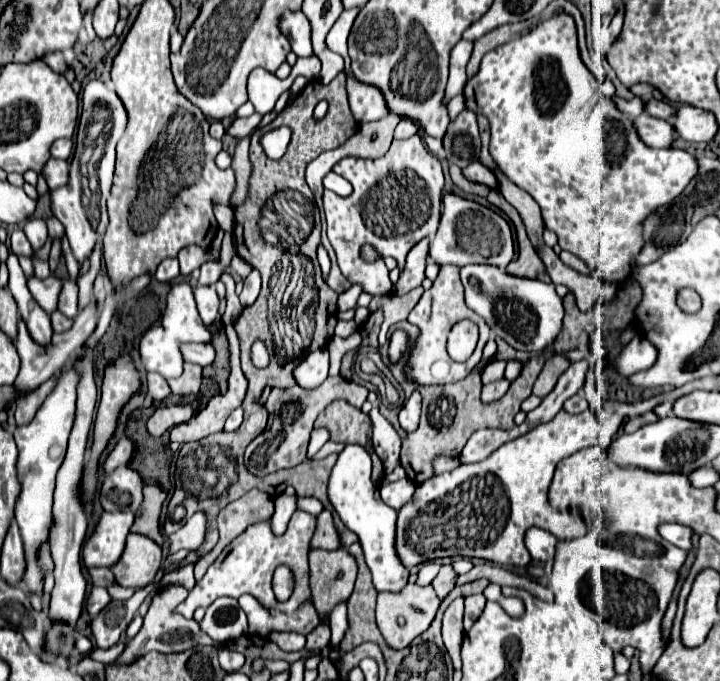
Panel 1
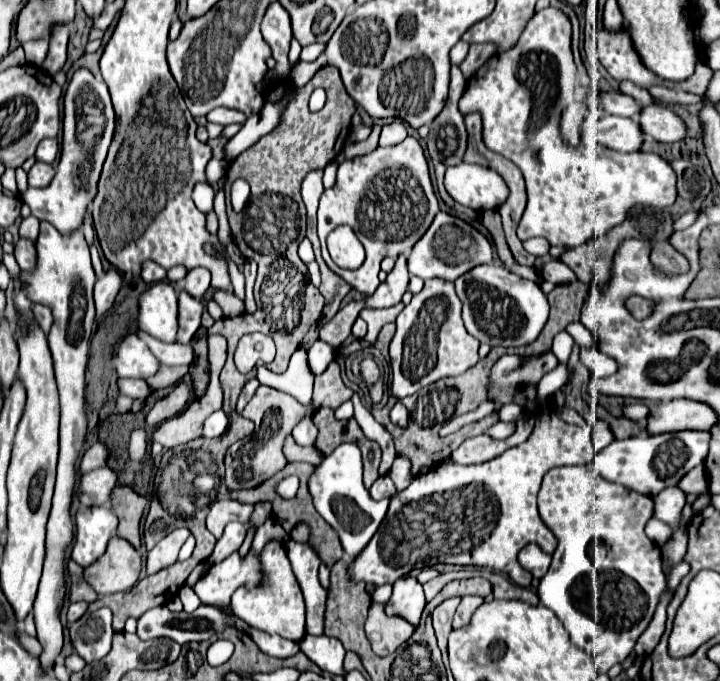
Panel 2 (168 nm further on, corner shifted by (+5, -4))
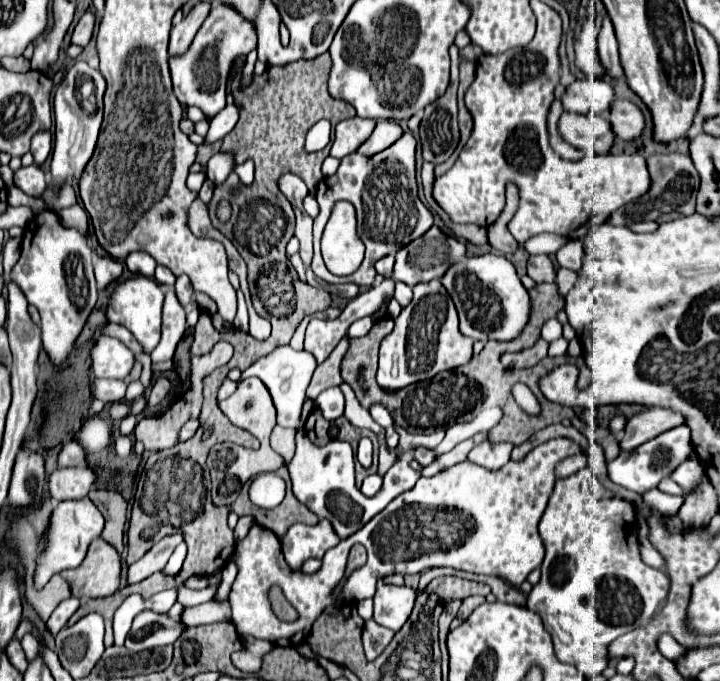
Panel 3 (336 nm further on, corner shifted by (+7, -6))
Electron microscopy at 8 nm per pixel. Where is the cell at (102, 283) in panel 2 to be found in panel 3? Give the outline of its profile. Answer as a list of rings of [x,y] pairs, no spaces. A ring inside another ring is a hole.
[[[106,256],[106,258],[100,258],[94,266],[94,272],[96,272],[96,282],[98,282],[98,290],[104,290],[106,286],[110,286],[112,282],[116,282],[120,276],[122,276],[122,262]]]

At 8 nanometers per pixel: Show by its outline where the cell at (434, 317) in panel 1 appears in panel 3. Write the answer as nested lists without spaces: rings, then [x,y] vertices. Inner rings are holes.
[[[440,280],[414,286],[414,300],[394,320],[394,330],[382,340],[378,384],[386,392],[398,392],[420,380],[430,380],[444,370],[464,366],[472,358],[472,340],[458,330],[458,314]],[[424,344],[434,346],[436,356],[424,356]]]

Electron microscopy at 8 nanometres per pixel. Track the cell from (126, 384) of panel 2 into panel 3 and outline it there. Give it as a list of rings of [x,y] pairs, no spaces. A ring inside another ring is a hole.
[[[94,380],[92,384],[92,396],[98,400],[104,400],[108,404],[122,402],[126,396],[128,384],[124,380]]]

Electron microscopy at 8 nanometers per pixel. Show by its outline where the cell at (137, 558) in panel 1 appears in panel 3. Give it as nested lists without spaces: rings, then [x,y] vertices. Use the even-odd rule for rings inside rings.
[[[98,538],[94,540],[94,544],[90,544],[86,560],[74,570],[64,570],[62,578],[70,584],[76,598],[110,596],[120,588],[120,554],[112,544]]]

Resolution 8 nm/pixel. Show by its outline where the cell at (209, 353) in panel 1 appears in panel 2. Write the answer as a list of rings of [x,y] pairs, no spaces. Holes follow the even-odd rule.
[[[140,330],[136,334],[146,342],[146,346],[150,346],[150,352],[158,358],[160,364],[170,364],[170,366],[172,364],[192,364],[192,360],[194,360],[194,352],[192,352],[190,344],[186,344],[186,346],[180,346],[176,342],[166,344]]]

